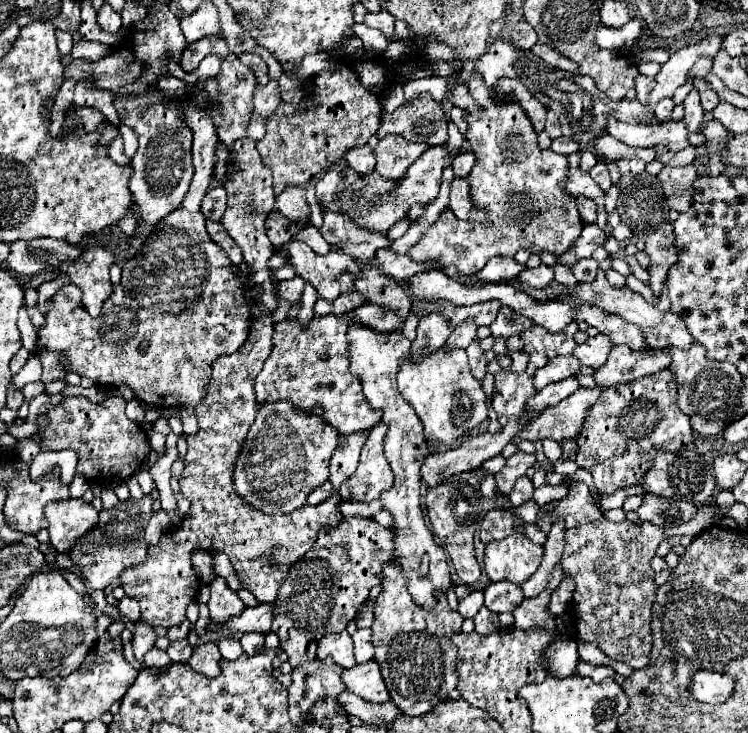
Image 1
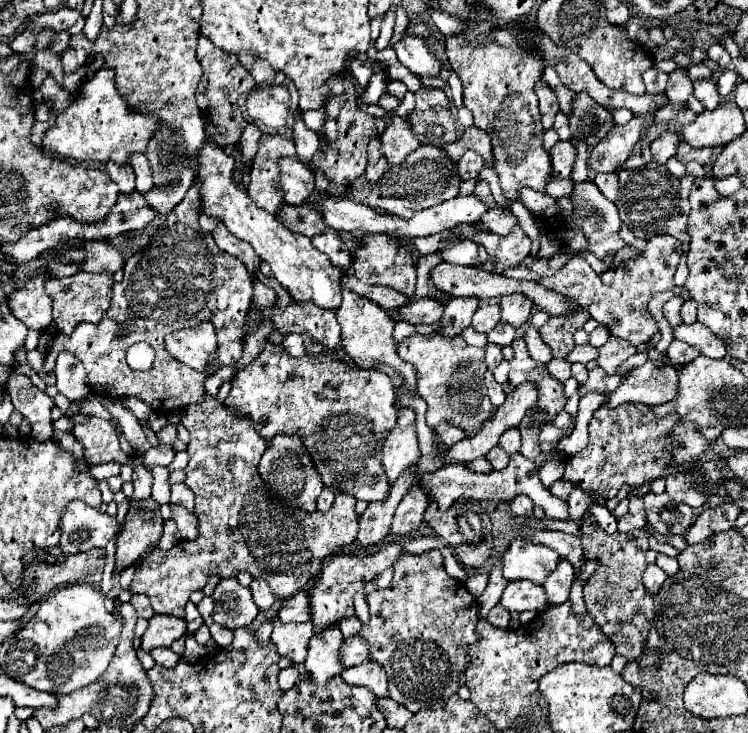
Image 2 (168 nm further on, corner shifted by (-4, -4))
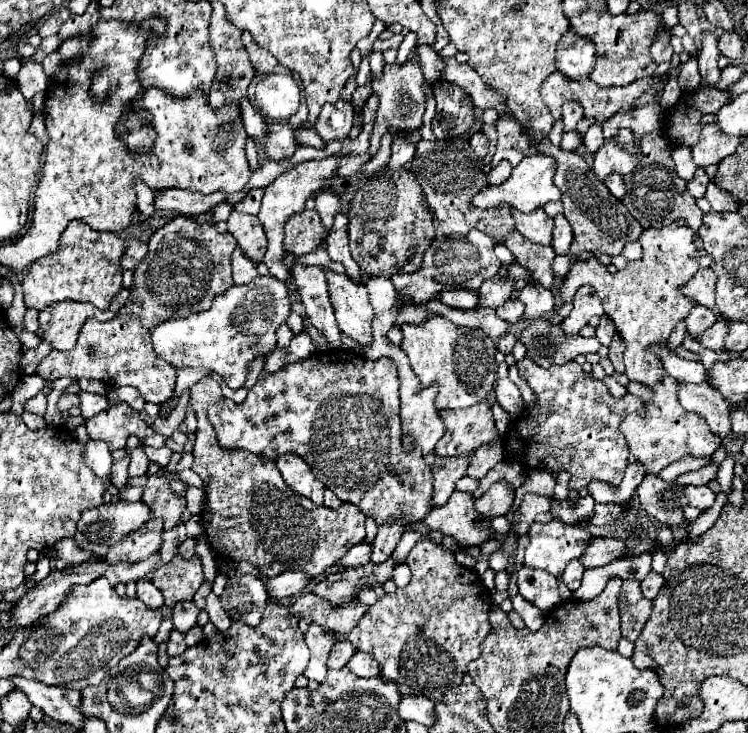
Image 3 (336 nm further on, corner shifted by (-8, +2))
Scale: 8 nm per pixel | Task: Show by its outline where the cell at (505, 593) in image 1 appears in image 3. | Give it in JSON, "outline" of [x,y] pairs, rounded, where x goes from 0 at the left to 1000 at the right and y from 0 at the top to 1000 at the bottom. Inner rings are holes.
{"outline":[[[699,772],[691,780],[691,799],[694,799],[694,810],[718,829],[723,829],[726,835],[742,829],[750,821],[745,789],[729,778]]]}

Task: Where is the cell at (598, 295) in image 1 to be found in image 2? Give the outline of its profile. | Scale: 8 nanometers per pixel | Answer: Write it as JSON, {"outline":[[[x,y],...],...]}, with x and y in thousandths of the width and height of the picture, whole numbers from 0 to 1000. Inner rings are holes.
{"outline":[[[932,439],[932,442],[910,442],[902,447],[900,453],[902,464],[913,464],[924,472],[932,472],[937,477],[940,486],[945,488],[969,488],[972,486],[972,472],[969,467],[964,467],[964,461],[959,461],[943,442]]]}

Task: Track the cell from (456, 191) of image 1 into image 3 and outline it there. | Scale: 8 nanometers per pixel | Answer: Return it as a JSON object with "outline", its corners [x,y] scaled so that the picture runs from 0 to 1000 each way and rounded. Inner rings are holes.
{"outline":[[[715,284],[710,289],[683,289],[683,297],[689,300],[689,314],[697,317],[705,327],[715,333],[734,336],[737,333],[737,314],[739,314],[739,297],[726,289],[726,284]]]}

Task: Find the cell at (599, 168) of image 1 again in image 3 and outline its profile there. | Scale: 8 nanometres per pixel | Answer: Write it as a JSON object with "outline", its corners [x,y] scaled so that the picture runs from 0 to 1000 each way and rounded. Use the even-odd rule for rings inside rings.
{"outline":[[[814,237],[811,246],[809,246],[809,254],[814,256],[814,262],[822,267],[822,270],[833,270],[836,267],[836,254],[833,254],[833,240],[830,237]]]}

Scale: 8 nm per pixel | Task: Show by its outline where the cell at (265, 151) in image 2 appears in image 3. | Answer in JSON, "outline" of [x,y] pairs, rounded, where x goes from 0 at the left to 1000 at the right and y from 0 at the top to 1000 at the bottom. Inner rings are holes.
{"outline":[[[352,256],[336,259],[322,276],[314,278],[314,286],[317,286],[317,289],[328,289],[328,292],[344,292],[346,284],[349,284],[349,270],[352,270],[352,265],[354,265]]]}

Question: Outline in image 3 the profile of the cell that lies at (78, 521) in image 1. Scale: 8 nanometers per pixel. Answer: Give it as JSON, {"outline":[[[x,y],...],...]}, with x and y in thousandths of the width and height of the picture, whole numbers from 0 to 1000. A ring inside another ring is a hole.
{"outline":[[[159,682],[146,690],[138,688],[108,701],[98,737],[108,750],[140,756],[151,737],[159,737],[162,731],[189,720],[197,709],[199,690],[191,685]]]}

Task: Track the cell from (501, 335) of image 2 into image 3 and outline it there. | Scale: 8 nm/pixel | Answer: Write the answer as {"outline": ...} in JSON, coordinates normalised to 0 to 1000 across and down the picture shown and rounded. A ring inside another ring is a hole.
{"outline":[[[576,409],[571,412],[571,420],[576,426],[582,426],[584,431],[595,431],[600,434],[606,442],[614,445],[624,445],[624,447],[635,447],[643,450],[648,458],[664,464],[670,458],[675,458],[680,453],[680,439],[670,437],[667,431],[662,431],[662,426],[656,420],[635,420],[635,423],[611,423],[611,420],[600,420],[595,415],[590,415],[587,409]]]}

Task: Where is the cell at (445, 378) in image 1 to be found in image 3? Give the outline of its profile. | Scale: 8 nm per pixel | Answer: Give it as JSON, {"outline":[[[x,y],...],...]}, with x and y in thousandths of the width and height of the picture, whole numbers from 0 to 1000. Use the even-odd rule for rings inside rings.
{"outline":[[[576,431],[566,445],[539,442],[536,450],[539,450],[536,477],[544,483],[563,527],[566,529],[576,524],[587,527],[587,538],[582,546],[584,559],[627,557],[640,548],[656,546],[656,535],[664,521],[662,513],[664,475],[654,458],[643,458],[643,453],[632,453],[632,447],[608,445],[603,437],[590,431]]]}

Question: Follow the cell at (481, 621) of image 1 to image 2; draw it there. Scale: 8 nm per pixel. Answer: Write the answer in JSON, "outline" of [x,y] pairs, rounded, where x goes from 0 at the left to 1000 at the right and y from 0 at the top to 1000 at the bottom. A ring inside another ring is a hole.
{"outline":[[[664,824],[656,835],[654,835],[654,849],[659,849],[659,854],[664,857],[680,857],[680,849],[683,849],[683,838],[680,832],[675,832],[670,824]]]}

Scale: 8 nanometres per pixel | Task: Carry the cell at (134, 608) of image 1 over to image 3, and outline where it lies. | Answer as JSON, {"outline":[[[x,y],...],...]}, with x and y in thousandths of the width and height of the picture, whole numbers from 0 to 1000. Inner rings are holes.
{"outline":[[[186,791],[183,794],[183,816],[191,819],[205,832],[213,832],[218,827],[218,813],[215,813],[213,802],[207,802],[199,791]]]}

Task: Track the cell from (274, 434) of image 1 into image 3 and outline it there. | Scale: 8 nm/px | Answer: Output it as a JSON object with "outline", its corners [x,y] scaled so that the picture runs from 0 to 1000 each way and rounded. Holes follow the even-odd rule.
{"outline":[[[378,619],[370,625],[370,638],[389,668],[418,682],[424,690],[432,688],[434,663],[421,652],[418,641],[413,638],[413,633],[408,628],[402,628],[402,622]]]}

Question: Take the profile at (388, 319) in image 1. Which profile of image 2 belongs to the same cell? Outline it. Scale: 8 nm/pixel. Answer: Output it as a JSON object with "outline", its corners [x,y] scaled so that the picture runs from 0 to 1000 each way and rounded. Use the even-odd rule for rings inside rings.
{"outline":[[[563,407],[563,409],[549,409],[549,415],[533,420],[533,431],[547,439],[547,442],[582,442],[587,439],[592,428],[592,415],[579,407]]]}

